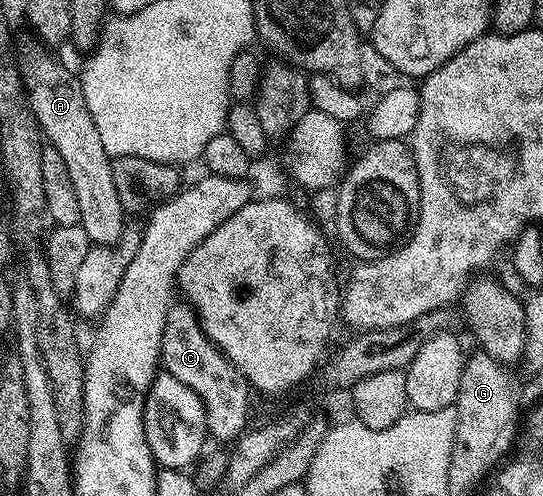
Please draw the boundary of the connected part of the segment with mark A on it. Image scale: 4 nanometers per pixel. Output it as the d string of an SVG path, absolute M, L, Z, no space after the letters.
M32 42L19 51L25 96L41 127L44 142L54 147L67 164L67 173L75 184L75 198L79 200L79 225L87 233L90 244L98 247L120 244L127 230L127 212L119 201L119 193L115 193L115 181L111 181L111 157L107 149L103 149L99 129L95 129L95 117L91 117L91 109L87 109L87 97L83 97L80 78L74 72L72 75L59 60L52 59L40 42Z

